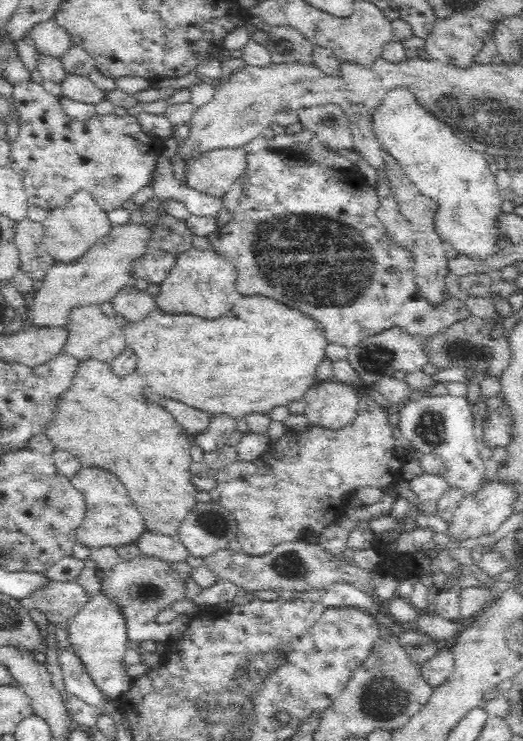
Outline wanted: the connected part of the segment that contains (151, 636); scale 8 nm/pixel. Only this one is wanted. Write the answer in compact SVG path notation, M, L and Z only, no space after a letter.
M146 557L134 559L129 563L118 563L116 568L105 572L104 586L101 590L110 597L121 602L122 610L127 616L130 643L137 645L146 640L164 642L164 640L180 640L186 632L186 622L169 622L160 624L156 621L156 614L170 607L175 601L184 597L185 586L182 579L174 575L174 570L164 563L162 559Z

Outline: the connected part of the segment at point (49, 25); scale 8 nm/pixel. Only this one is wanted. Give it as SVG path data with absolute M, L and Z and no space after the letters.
M54 18L38 22L28 34L28 39L35 43L37 52L59 57L72 44L71 34L60 26Z

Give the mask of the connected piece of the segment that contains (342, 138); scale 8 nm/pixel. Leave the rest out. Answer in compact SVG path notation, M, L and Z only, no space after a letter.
M338 105L313 106L308 109L299 109L297 111L299 122L305 128L312 129L317 133L316 141L325 144L331 150L339 148L355 149L353 146L353 138L347 119L343 114L342 107Z

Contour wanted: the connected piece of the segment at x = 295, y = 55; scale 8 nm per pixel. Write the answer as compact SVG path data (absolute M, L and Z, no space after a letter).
M278 24L264 42L271 62L311 62L313 44L295 26Z

